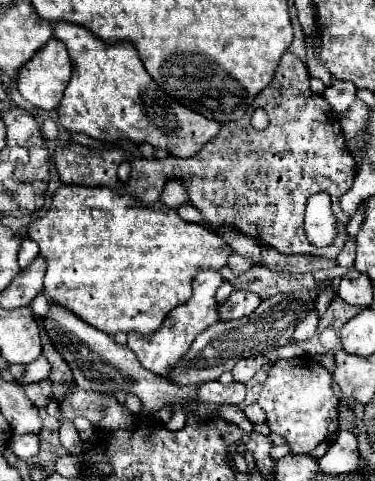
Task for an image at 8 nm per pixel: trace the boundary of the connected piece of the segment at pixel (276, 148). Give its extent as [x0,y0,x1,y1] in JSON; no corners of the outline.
[54,53,356,259]

